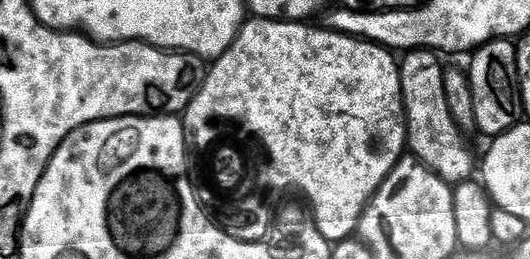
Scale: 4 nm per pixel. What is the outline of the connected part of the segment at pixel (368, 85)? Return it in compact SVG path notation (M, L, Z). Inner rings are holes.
M251 17L249 20L243 21L242 29L238 31L236 40L232 45L227 48L224 53L216 59L213 59L212 65L214 66L205 71L202 87L195 92L194 98L187 104L184 111L184 125L186 129L191 130L202 130L202 134L206 134L206 122L210 122L210 116L226 116L226 118L236 117L242 118L243 121L247 122L247 125L250 125L251 129L256 130L256 132L248 132L248 134L242 134L246 130L238 130L234 126L234 122L222 122L222 128L220 128L220 134L212 134L208 138L208 142L202 142L202 144L186 144L186 167L190 169L190 183L194 185L194 191L196 196L200 200L200 204L204 208L204 212L216 223L217 226L221 228L224 232L228 232L228 236L232 236L236 240L244 240L245 242L252 241L258 242L261 238L266 236L266 233L269 232L271 226L274 225L276 221L276 210L274 214L274 205L285 196L289 190L299 190L304 197L310 201L310 207L308 207L309 213L312 215L315 224L318 226L318 230L323 234L330 243L344 242L347 241L357 231L360 220L362 219L362 213L366 210L366 205L370 202L370 199L374 197L380 187L382 187L382 181L390 175L392 168L396 165L401 158L407 153L408 147L406 145L406 112L402 109L402 85L400 84L400 72L398 67L400 65L399 59L395 57L391 51L387 50L385 46L380 46L376 42L368 42L365 38L353 38L350 34L338 34L335 30L327 30L325 28L319 28L310 26L314 24L307 24L306 22L274 22L271 18L255 18Z

